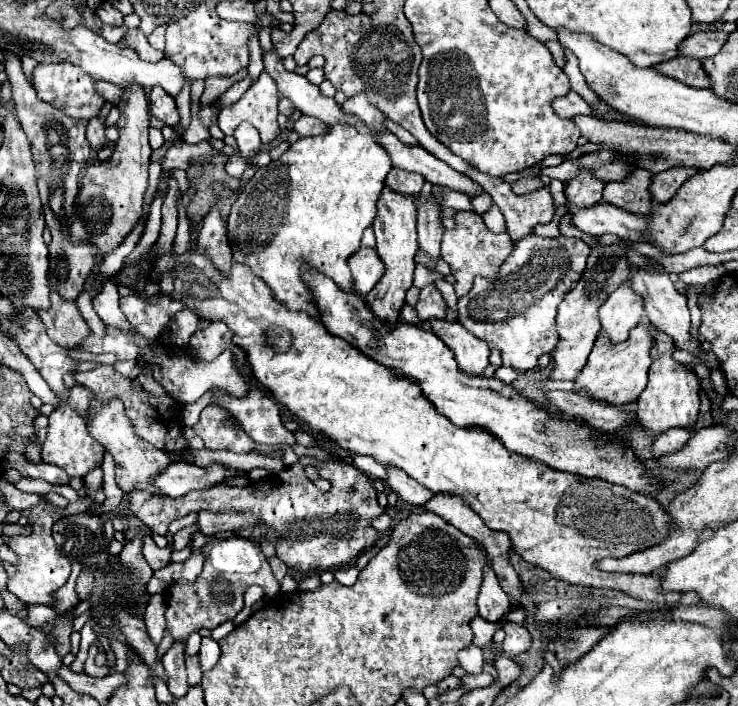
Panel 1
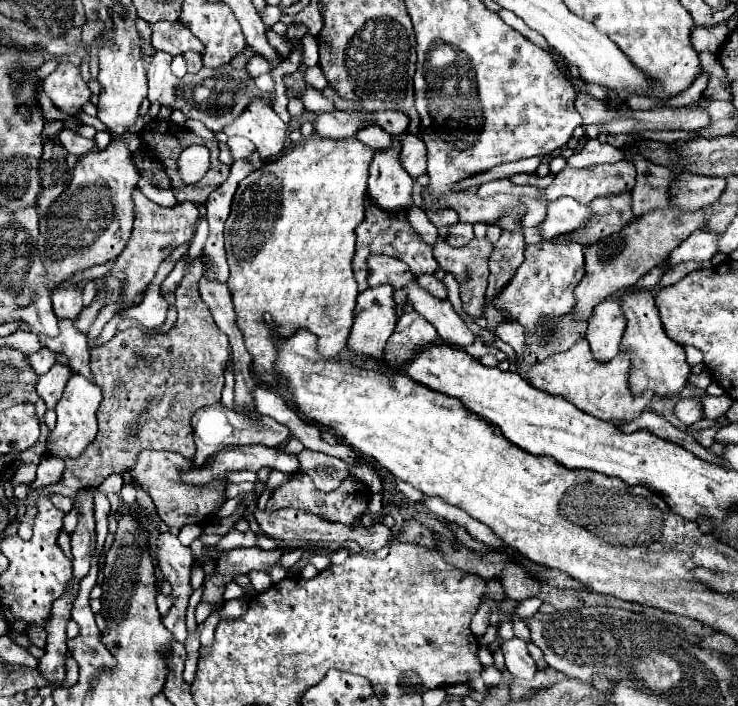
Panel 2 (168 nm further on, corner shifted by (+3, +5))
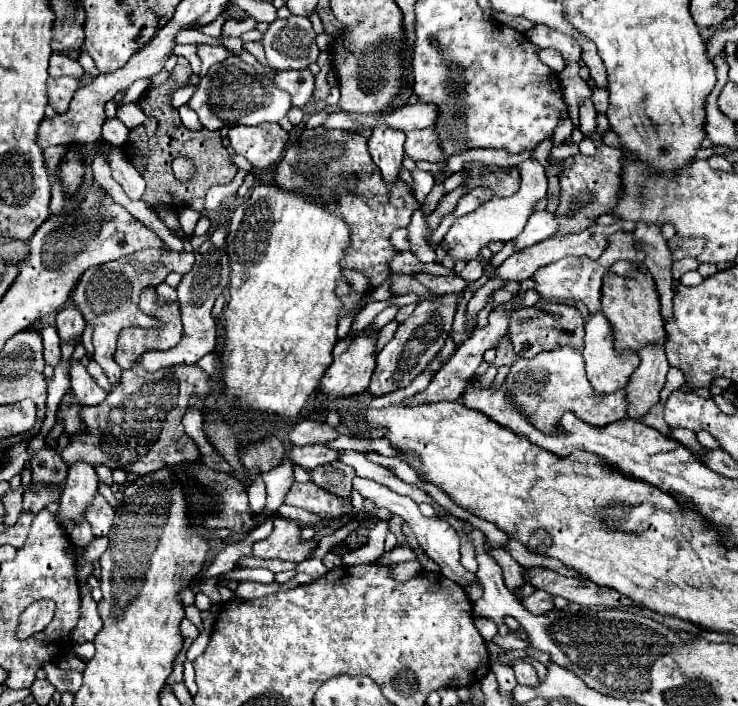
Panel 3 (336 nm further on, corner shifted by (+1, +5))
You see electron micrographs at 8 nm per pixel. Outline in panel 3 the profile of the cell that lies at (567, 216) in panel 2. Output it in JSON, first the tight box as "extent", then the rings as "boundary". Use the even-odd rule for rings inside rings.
{"extent":[513,211,559,251],"boundary":[[[535,211],[535,213],[531,213],[523,233],[513,239],[515,251],[521,251],[529,245],[545,241],[547,237],[555,235],[555,231],[559,231],[559,219],[549,211]]]}

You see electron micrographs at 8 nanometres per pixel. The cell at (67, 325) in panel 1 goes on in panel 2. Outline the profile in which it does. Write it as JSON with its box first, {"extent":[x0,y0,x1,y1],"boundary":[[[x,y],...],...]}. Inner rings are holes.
{"extent":[45,319,93,379],"boundary":[[[59,319],[61,333],[57,337],[45,337],[45,347],[55,353],[63,353],[71,359],[71,369],[93,379],[89,373],[89,347],[87,337],[75,327],[75,319]]]}

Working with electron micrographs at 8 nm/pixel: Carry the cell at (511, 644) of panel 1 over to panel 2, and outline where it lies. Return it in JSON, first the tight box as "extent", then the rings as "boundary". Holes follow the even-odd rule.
{"extent":[501,637,537,681],"boundary":[[[519,637],[507,639],[507,641],[503,641],[501,651],[505,655],[505,667],[509,669],[509,673],[513,677],[527,679],[527,681],[533,679],[533,675],[537,671],[537,665],[527,651],[527,641],[523,641]]]}

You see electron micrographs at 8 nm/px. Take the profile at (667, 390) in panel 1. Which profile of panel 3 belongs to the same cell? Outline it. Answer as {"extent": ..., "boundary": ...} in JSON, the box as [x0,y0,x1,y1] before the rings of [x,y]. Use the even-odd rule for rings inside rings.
{"extent":[601,267,665,351],"boundary":[[[637,267],[633,277],[607,273],[601,285],[601,307],[603,315],[613,327],[615,347],[619,351],[639,351],[647,343],[665,343],[665,323],[659,313],[659,297],[655,293],[651,273],[647,273],[645,267]]]}

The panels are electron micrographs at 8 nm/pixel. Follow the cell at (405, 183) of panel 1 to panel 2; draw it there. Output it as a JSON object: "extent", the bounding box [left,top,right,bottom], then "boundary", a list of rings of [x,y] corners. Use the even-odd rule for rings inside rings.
{"extent":[399,137,427,179],"boundary":[[[403,137],[401,139],[401,153],[399,153],[401,167],[417,179],[427,169],[427,157],[425,157],[425,143],[417,137]]]}

